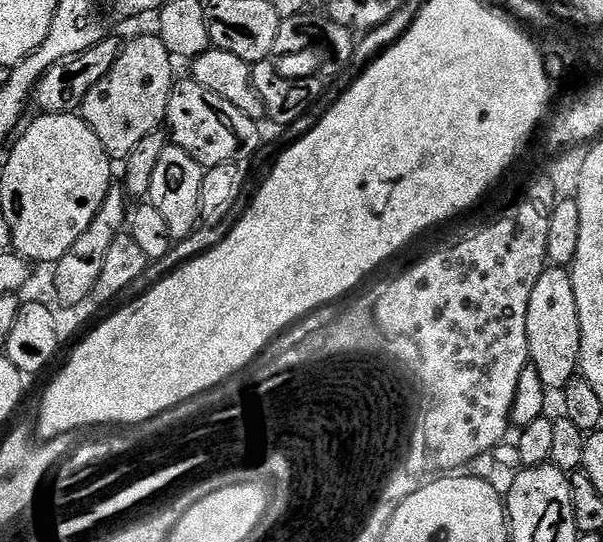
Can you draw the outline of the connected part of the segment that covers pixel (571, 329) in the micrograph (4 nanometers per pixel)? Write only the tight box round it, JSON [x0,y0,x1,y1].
[526,266,580,390]

